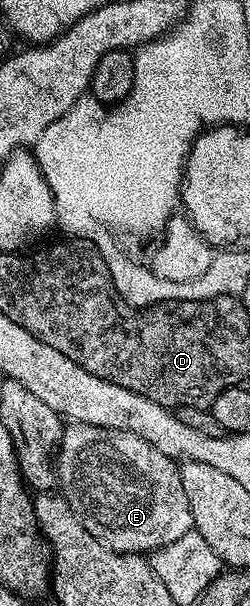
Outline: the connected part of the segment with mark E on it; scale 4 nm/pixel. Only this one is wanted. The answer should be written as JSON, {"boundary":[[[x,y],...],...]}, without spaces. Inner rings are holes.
{"boundary":[[[82,422],[66,425],[61,448],[57,451],[57,476],[60,493],[81,518],[81,523],[89,529],[91,536],[117,554],[145,556],[148,550],[157,552],[166,546],[180,543],[180,538],[194,529],[178,463],[163,456],[159,448],[147,444],[131,432],[99,428]]]}

